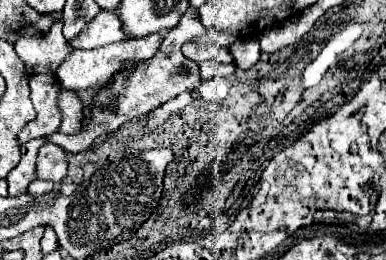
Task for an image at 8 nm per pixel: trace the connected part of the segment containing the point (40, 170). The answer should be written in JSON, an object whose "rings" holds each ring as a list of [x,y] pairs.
{"rings":[[[43,144],[37,156],[37,178],[61,182],[67,174],[67,152],[57,144]]]}

